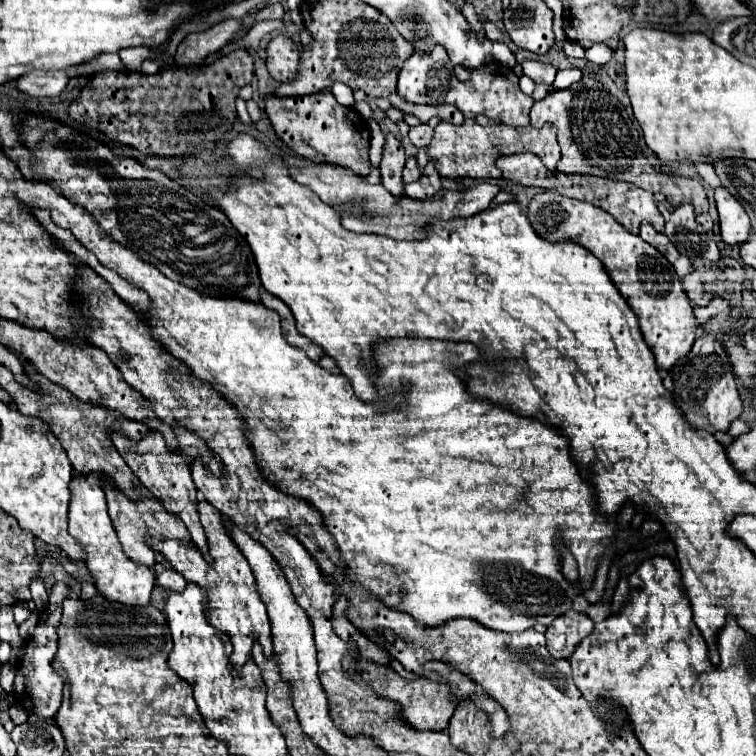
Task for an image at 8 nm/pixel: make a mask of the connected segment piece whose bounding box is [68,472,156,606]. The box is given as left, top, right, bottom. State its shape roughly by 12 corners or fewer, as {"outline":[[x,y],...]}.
{"outline":[[92,472],[70,482],[70,534],[100,594],[148,606],[156,576],[124,554]]}

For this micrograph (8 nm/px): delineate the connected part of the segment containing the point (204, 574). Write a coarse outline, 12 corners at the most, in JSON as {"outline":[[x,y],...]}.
{"outline":[[204,502],[212,562],[182,540],[146,542],[208,596],[230,660],[248,660],[254,640],[272,654],[266,606],[252,570]]}

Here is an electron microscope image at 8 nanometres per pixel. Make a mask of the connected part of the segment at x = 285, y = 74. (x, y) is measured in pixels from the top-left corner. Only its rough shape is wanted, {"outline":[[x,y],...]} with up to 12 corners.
{"outline":[[292,38],[268,42],[266,66],[272,78],[290,82],[300,52]]}

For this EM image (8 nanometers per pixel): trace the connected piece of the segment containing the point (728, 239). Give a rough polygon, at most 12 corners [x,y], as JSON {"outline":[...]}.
{"outline":[[714,190],[722,240],[746,242],[752,228],[740,202]]}

